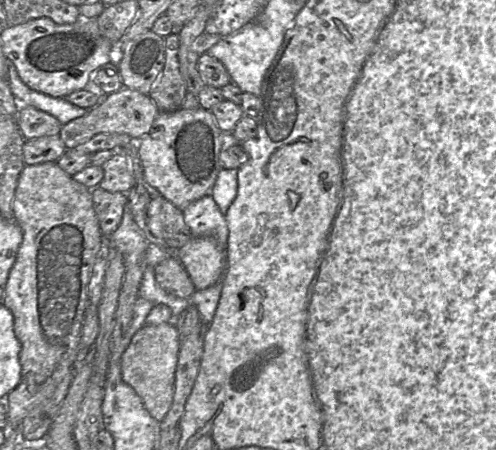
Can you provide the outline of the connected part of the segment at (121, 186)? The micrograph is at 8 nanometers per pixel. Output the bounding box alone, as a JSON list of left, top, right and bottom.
[99,151,134,193]

